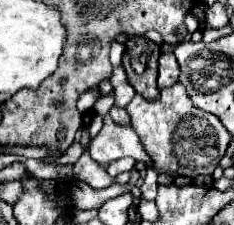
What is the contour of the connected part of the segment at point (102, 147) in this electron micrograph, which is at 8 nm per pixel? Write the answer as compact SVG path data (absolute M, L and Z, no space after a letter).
M110 115L104 117L104 127L100 133L90 141L88 153L94 161L102 167L120 159L120 157L134 157L136 161L148 161L148 153L142 149L142 143L132 127L116 125Z

